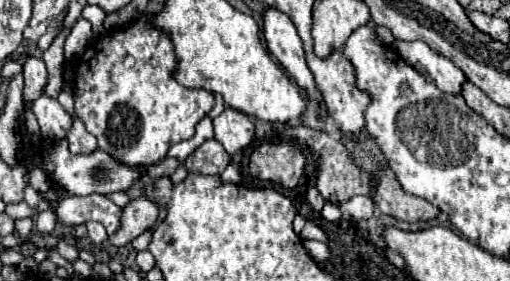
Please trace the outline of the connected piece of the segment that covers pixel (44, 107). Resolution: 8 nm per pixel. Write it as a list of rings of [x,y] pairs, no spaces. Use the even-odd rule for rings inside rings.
[[[40,95],[32,103],[32,113],[40,123],[42,137],[50,141],[64,139],[66,131],[72,125],[72,117],[60,107],[60,103],[54,97],[48,97],[48,95]]]

